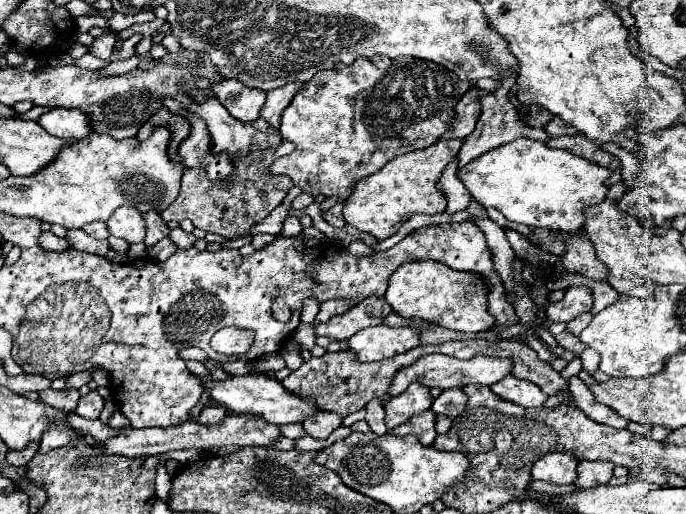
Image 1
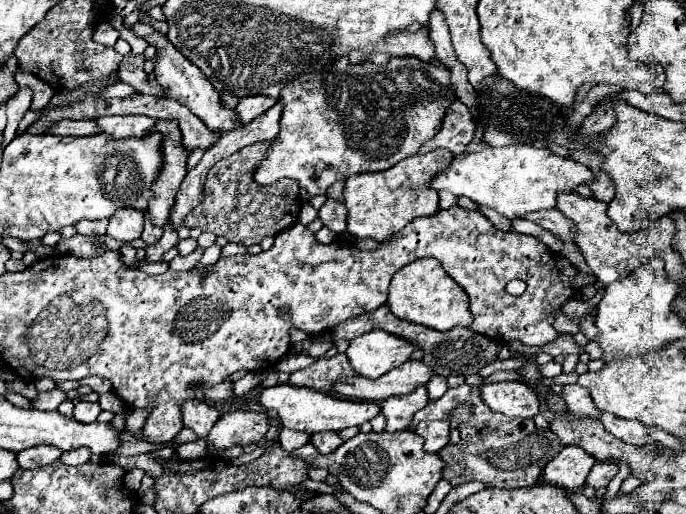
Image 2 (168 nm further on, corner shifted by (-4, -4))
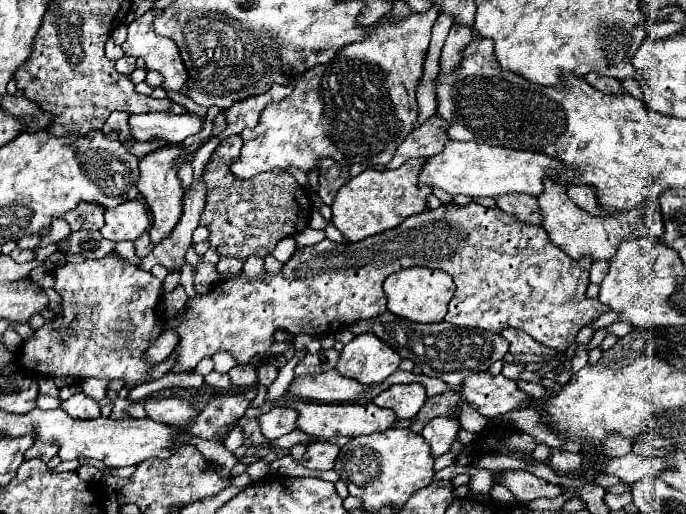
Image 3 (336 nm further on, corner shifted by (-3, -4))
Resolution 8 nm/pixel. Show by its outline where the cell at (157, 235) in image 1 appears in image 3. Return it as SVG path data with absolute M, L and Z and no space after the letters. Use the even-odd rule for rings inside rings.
M144 232L140 238L136 238L136 240L134 240L134 246L136 246L136 254L138 254L140 258L144 258L146 254L150 254L152 248L154 248L154 244L152 244L150 238L148 238L148 232Z

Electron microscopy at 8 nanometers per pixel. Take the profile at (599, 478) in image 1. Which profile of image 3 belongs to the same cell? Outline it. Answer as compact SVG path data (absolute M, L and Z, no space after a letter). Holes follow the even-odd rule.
M630 452L622 458L610 460L602 474L610 474L620 478L622 482L634 484L648 474L658 474L658 470L662 470L662 466L668 466L668 464L670 464L670 458L642 458Z

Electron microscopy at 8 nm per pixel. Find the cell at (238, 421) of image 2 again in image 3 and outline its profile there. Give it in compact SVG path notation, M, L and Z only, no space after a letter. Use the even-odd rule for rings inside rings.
M272 408L270 412L258 416L260 432L268 440L276 440L294 430L294 418L296 418L296 414L290 408Z

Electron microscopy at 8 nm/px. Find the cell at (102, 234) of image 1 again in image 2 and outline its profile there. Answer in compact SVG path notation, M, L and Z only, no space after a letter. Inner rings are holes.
M83 220L75 224L75 230L79 234L105 234L107 220Z

